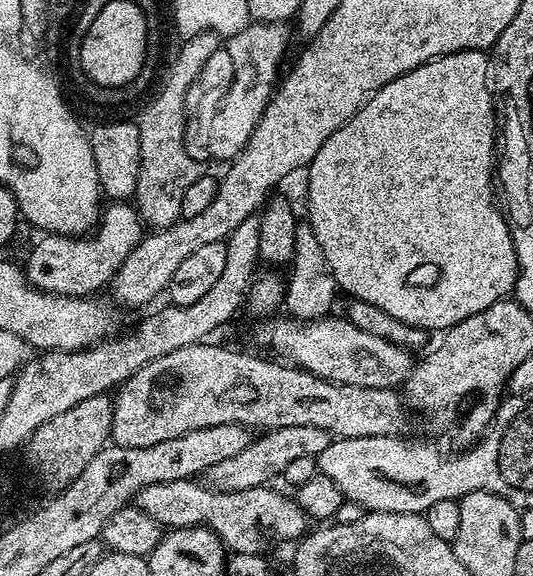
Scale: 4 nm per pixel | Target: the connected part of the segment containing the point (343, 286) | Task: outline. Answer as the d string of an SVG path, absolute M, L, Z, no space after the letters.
M483 51L455 52L439 56L436 60L426 62L382 86L368 101L359 108L326 142L322 150L314 154L306 169L308 175L308 216L314 235L326 254L326 262L336 279L337 289L341 293L349 292L353 300L370 302L378 306L389 316L410 326L423 328L428 334L443 333L453 328L458 322L478 314L494 302L505 299L515 289L516 251L512 241L512 228L505 213L492 201L492 184L494 188L494 152L492 143L498 140L498 116L494 111L494 93L490 87L490 60Z

